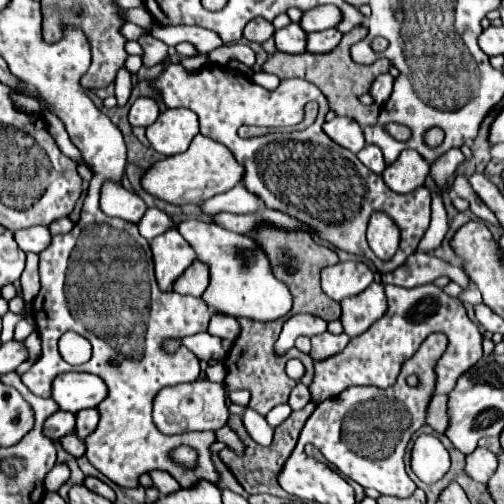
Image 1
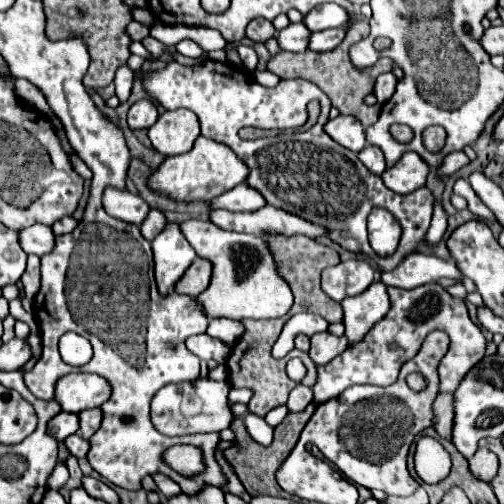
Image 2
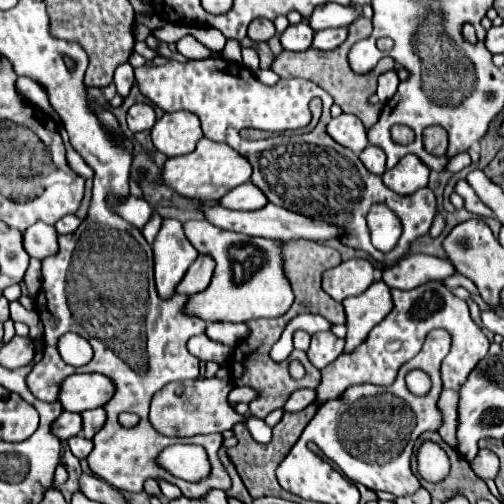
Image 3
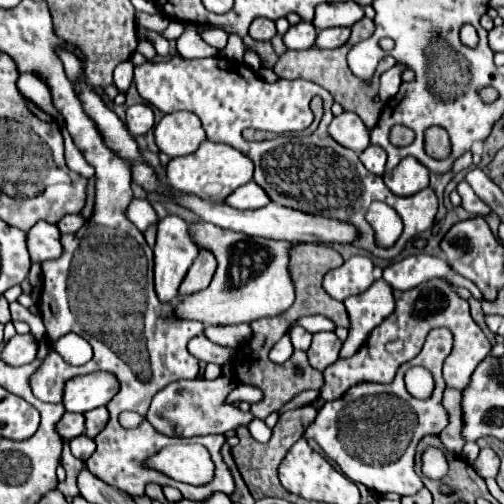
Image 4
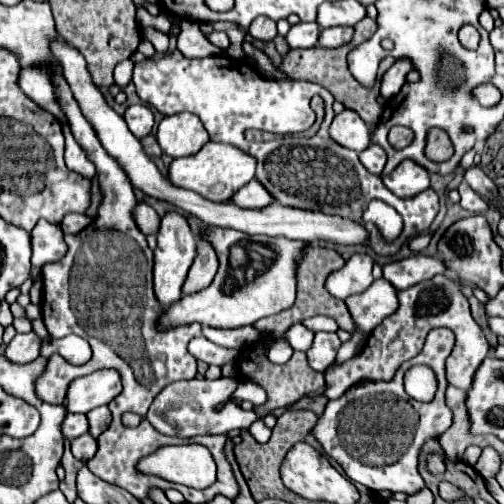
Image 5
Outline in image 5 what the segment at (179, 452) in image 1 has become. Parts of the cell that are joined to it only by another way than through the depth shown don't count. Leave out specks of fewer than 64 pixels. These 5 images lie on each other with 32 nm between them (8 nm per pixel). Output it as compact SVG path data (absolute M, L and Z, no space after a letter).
M200 444L164 446L156 450L156 454L146 456L138 464L138 470L190 488L206 488L216 480L216 464L212 454Z

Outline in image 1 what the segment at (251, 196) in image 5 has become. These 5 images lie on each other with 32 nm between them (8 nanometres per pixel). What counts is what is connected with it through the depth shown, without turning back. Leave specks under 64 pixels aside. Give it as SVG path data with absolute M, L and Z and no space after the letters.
M236 184L236 188L222 192L220 196L212 196L212 200L200 204L202 214L216 216L216 212L256 212L262 202L258 196L250 194L242 184Z

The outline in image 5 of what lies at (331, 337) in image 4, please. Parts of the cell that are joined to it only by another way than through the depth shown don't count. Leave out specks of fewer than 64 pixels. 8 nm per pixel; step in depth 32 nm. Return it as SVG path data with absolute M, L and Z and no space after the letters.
M318 332L314 334L314 344L312 348L306 352L308 354L308 364L318 370L324 372L330 364L334 364L336 360L336 352L342 346L340 338L332 332Z

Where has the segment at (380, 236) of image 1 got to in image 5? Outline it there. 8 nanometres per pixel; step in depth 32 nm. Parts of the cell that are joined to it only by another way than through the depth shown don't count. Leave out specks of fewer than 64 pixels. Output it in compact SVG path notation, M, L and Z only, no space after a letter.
M372 200L368 204L368 208L366 208L366 212L364 212L362 218L366 222L376 224L376 228L380 230L384 242L396 240L400 236L400 232L402 232L402 220L400 220L400 216L388 204L384 204L380 200Z

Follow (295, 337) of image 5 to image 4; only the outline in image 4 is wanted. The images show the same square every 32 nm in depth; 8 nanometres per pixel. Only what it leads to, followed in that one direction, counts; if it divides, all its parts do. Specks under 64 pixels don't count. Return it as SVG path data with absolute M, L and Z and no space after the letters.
M292 328L290 330L290 338L292 338L292 346L296 350L308 350L310 348L310 342L312 342L312 334L306 332L304 328Z

